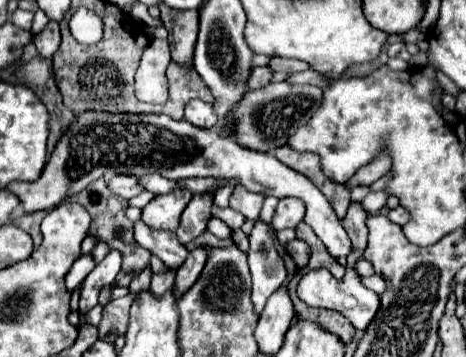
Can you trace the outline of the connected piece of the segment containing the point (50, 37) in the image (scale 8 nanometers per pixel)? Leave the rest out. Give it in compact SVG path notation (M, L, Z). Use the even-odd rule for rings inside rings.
M50 21L46 25L46 29L40 35L36 35L34 45L36 45L36 49L38 49L38 53L42 57L52 57L58 51L58 45L60 45L60 29L58 29L58 23Z

